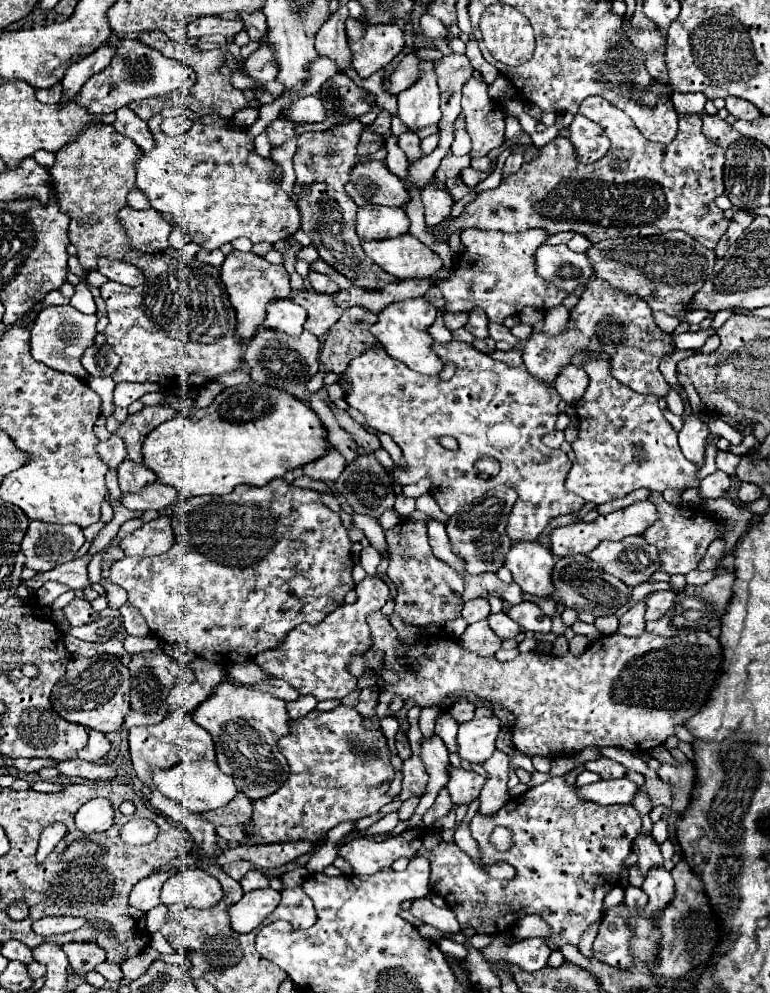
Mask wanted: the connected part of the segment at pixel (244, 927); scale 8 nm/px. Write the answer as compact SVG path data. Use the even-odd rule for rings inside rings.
M272 887L244 893L242 899L228 909L232 929L236 933L250 933L252 929L262 925L262 921L276 909L278 903L280 891L274 891Z

